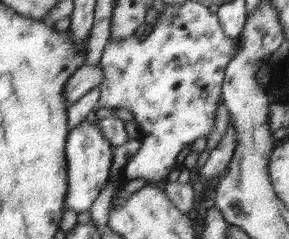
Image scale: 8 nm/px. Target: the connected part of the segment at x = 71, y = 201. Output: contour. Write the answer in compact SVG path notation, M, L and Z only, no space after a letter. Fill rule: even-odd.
M83 121L72 131L69 131L65 144L65 158L67 159L67 196L65 207L74 210L76 214L91 208L101 189L109 179L111 164L113 164L113 150L111 143L103 137L101 129Z

